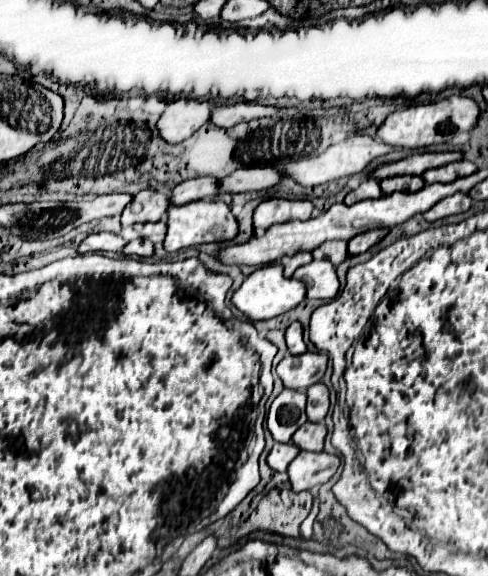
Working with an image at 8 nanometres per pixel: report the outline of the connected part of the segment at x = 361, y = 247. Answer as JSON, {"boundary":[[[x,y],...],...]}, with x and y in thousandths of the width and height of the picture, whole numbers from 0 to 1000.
{"boundary":[[[764,398],[764,401],[752,401],[752,405],[740,405],[740,408],[723,411],[723,418],[715,418],[715,443],[748,439],[768,422],[777,422],[793,405],[797,405],[797,398]]]}

